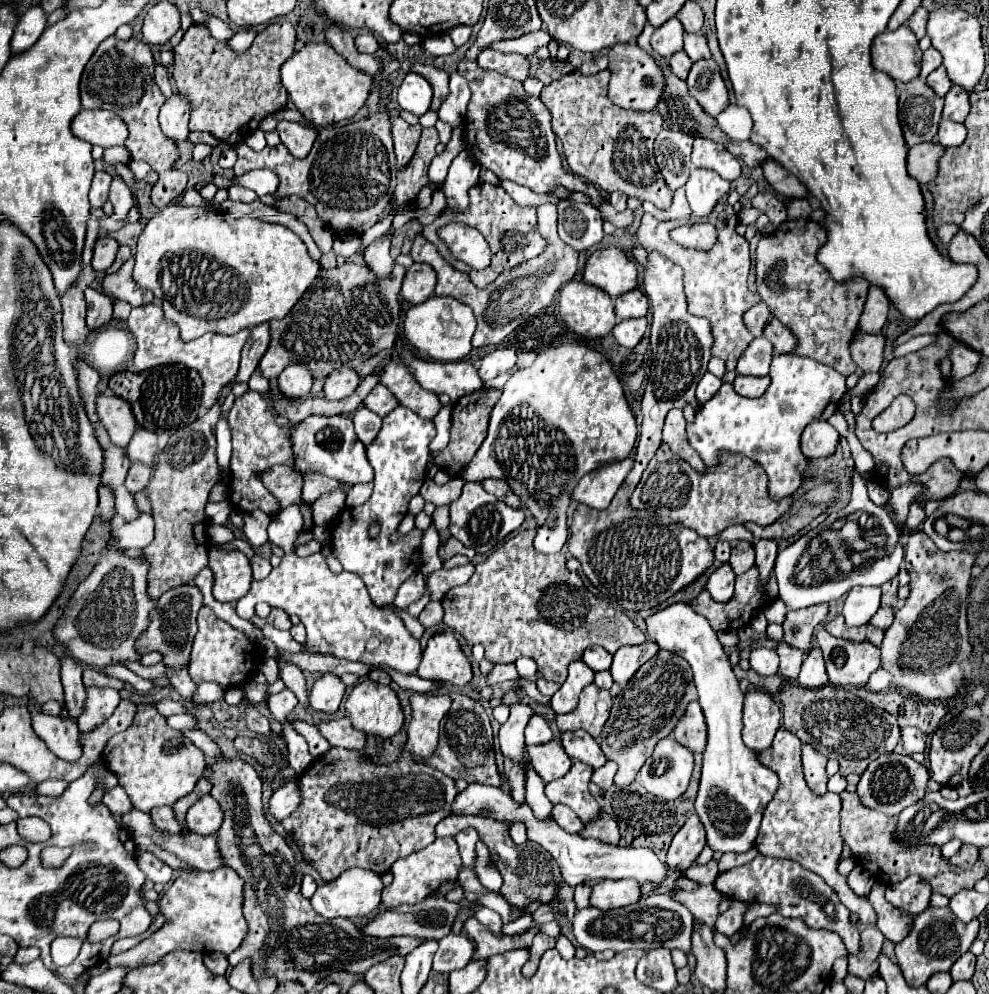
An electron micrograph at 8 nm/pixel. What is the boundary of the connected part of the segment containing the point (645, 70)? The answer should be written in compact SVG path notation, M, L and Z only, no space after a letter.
M635 41L615 45L607 57L609 57L609 71L611 71L607 95L611 103L623 109L653 111L657 107L657 99L661 99L665 91L665 75L661 75L659 63L649 53L641 51L641 47L635 45Z

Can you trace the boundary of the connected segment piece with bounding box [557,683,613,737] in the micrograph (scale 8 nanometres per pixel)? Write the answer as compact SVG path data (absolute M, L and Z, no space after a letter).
M595 683L587 685L581 695L579 703L573 711L565 715L557 715L557 727L559 731L577 731L585 729L593 737L599 737L609 711L611 711L613 699L607 689L599 689Z

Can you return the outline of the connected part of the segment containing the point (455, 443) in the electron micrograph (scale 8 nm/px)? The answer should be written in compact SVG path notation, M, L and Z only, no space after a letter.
M479 389L473 391L465 397L461 397L455 405L453 405L453 413L451 413L451 439L449 445L443 451L433 453L433 461L439 469L447 471L449 475L457 477L461 473L461 469L469 463L469 459L473 459L473 455L477 453L477 449L481 447L481 443L485 441L487 435L487 425L489 425L489 415L493 411L493 405L499 401L501 397L501 389Z

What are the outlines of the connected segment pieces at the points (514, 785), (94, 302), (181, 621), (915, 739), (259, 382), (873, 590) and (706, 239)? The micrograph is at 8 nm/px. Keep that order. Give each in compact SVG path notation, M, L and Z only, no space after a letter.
M505 759L505 775L511 785L511 795L515 801L525 799L525 767L517 767L517 763L509 763Z
M87 287L85 301L87 301L87 327L91 331L97 331L99 327L103 327L111 321L111 313L113 313L111 297Z
M187 583L187 585L181 585L181 587L175 587L167 593L163 593L159 599L157 599L157 607L153 611L153 615L149 615L149 625L145 629L145 633L141 633L141 639L137 639L137 651L139 653L151 653L151 651L157 651L163 655L163 663L167 665L167 679L171 681L173 689L187 701L189 697L193 695L195 691L195 683L189 679L189 661L191 661L191 645L193 645L193 639L195 639L195 633L197 633L197 611L201 609L203 605L203 595L201 591L193 585L193 583Z
M903 727L901 729L901 739L903 739L905 751L909 755L925 751L925 735L917 727Z
M255 369L255 373L251 375L251 379L249 379L249 389L253 389L253 391L257 391L257 393L261 393L263 397L267 397L269 399L269 395L267 395L267 391L269 391L269 385L267 385L267 379L261 375L261 371L257 371Z
M853 587L843 605L843 617L847 625L855 627L869 623L869 619L879 609L879 597L881 587Z
M687 223L683 227L677 227L671 231L671 237L689 249L701 249L707 251L717 243L717 229L711 223Z

